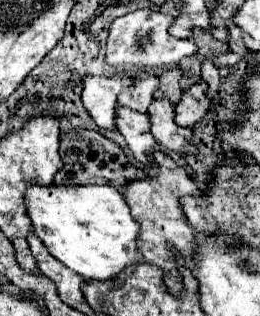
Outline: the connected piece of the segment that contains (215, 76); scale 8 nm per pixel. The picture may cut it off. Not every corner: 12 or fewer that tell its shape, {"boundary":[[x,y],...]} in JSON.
{"boundary":[[205,61],[201,77],[209,85],[209,99],[219,99],[221,71]]}

